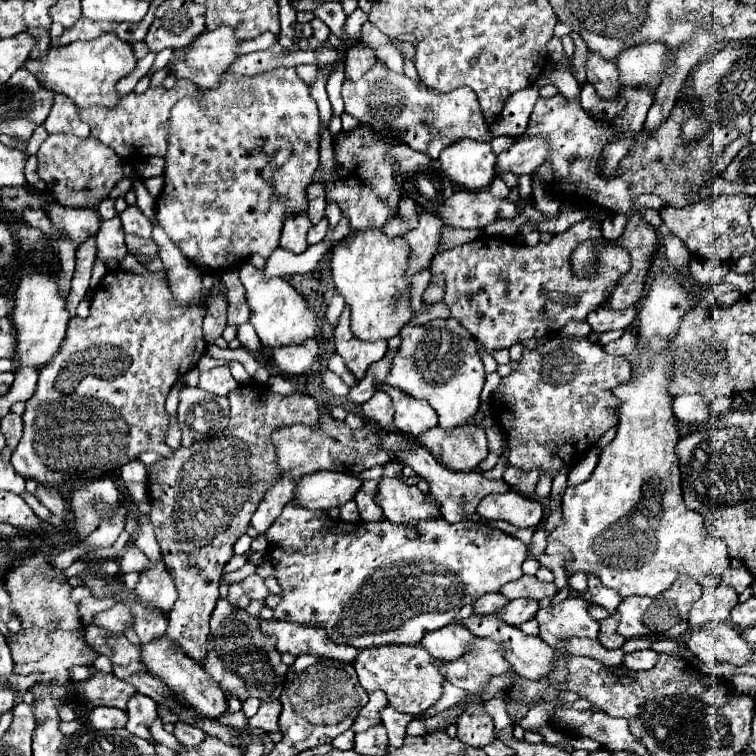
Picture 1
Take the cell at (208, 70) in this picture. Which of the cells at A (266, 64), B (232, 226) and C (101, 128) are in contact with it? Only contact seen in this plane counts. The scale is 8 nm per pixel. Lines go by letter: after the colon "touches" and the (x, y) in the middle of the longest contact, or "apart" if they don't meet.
A: touches (233, 63)
B: touches (218, 84)
C: touches (191, 81)

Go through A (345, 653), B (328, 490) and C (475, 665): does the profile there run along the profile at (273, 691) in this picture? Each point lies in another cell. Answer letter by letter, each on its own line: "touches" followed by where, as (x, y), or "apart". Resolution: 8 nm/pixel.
A: touches (269, 636)
B: apart
C: apart

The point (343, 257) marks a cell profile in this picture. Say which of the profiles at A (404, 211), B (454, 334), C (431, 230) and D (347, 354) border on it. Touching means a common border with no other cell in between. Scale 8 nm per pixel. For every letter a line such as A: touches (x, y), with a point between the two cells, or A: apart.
A: touches (388, 235)
B: touches (402, 327)
C: touches (407, 259)
D: touches (354, 333)

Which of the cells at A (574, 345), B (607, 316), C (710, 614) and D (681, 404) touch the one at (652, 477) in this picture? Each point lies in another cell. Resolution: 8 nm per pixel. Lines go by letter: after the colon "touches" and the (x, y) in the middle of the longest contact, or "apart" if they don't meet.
A: touches (617, 397)
B: touches (637, 314)
C: touches (711, 587)
D: touches (672, 410)

